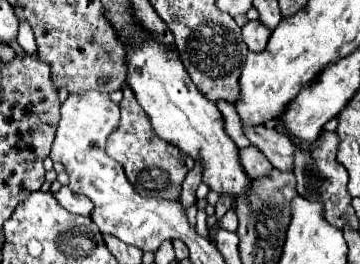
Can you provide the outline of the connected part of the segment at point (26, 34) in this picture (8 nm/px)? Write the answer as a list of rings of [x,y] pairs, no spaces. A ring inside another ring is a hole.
[[[20,21],[17,42],[25,50],[26,53],[32,55],[37,52],[37,46],[33,31],[27,21]]]

